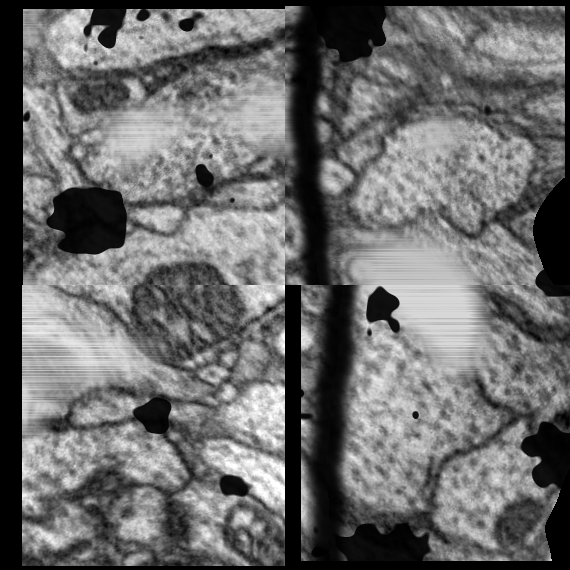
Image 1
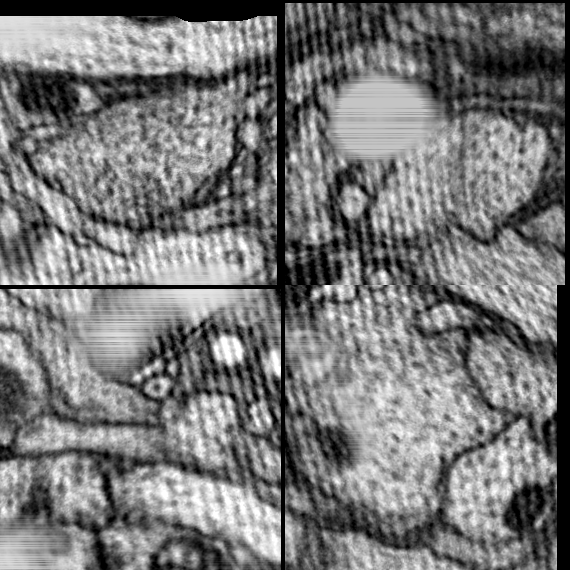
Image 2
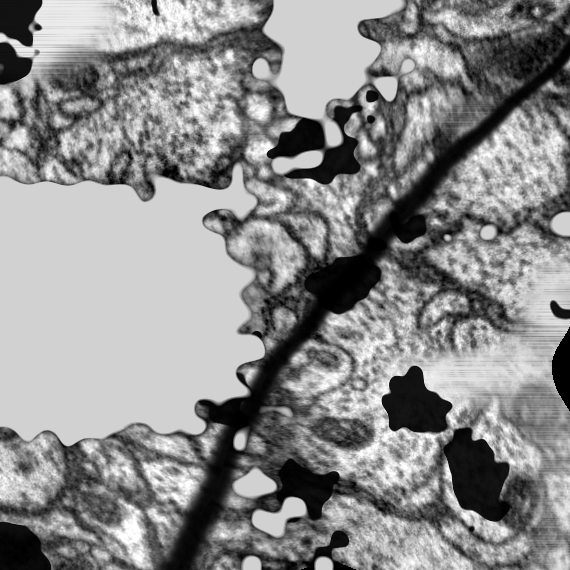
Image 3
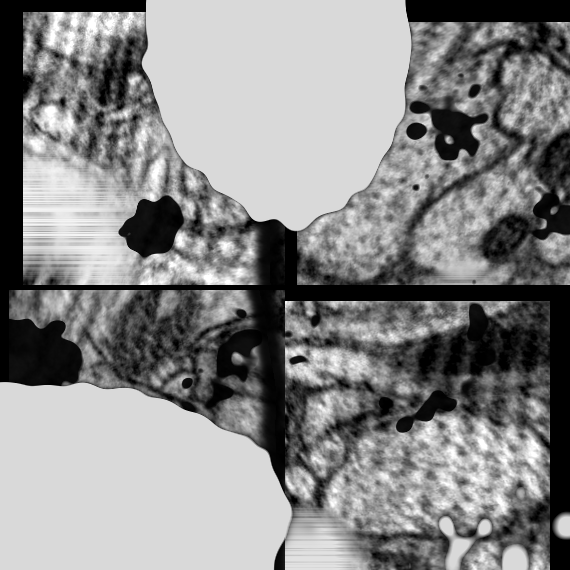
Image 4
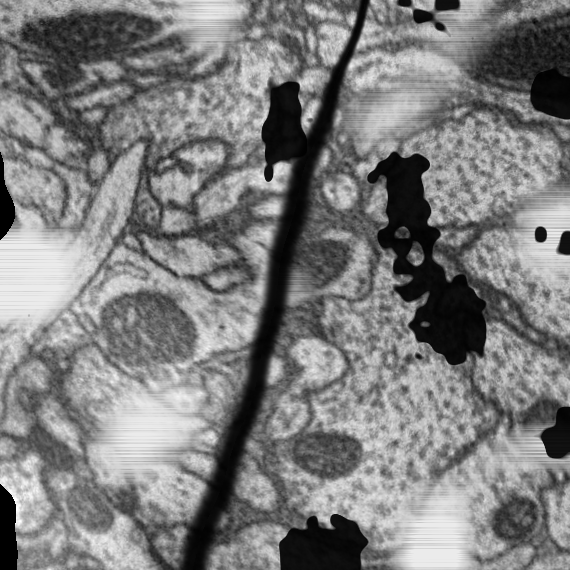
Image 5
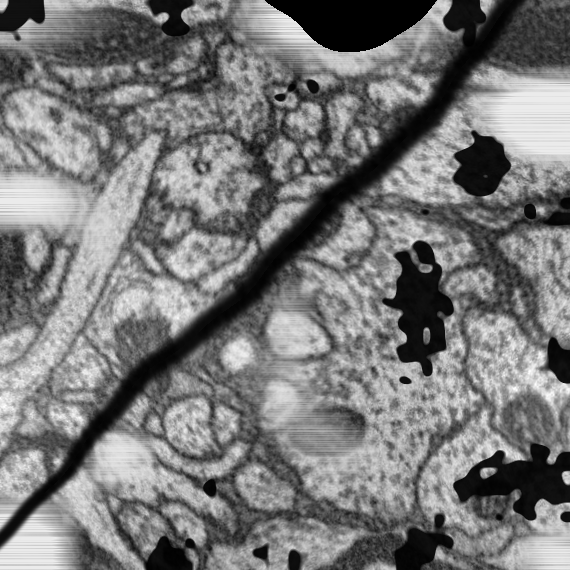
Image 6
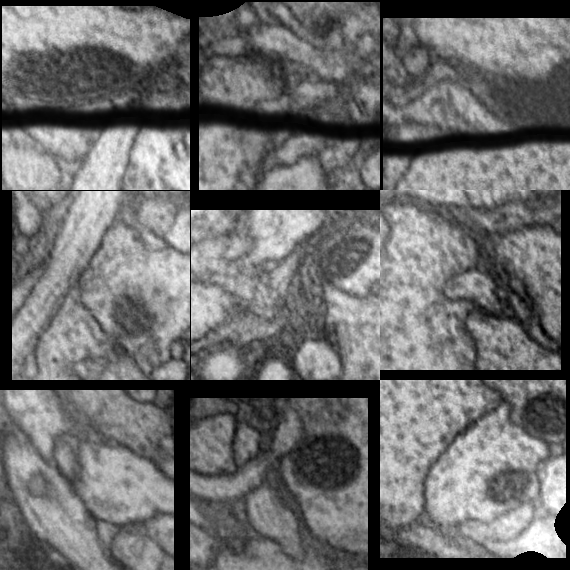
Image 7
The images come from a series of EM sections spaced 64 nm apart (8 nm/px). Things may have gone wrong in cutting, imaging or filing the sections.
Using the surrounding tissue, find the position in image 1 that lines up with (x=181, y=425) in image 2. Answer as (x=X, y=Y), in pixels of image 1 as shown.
(x=243, y=409)

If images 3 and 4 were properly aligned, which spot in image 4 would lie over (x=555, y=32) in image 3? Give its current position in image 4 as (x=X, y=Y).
(x=493, y=327)

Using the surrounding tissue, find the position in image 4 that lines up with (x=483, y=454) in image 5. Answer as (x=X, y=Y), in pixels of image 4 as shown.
(x=486, y=181)

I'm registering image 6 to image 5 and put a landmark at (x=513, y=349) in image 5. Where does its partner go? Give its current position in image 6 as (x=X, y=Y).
(x=508, y=341)

